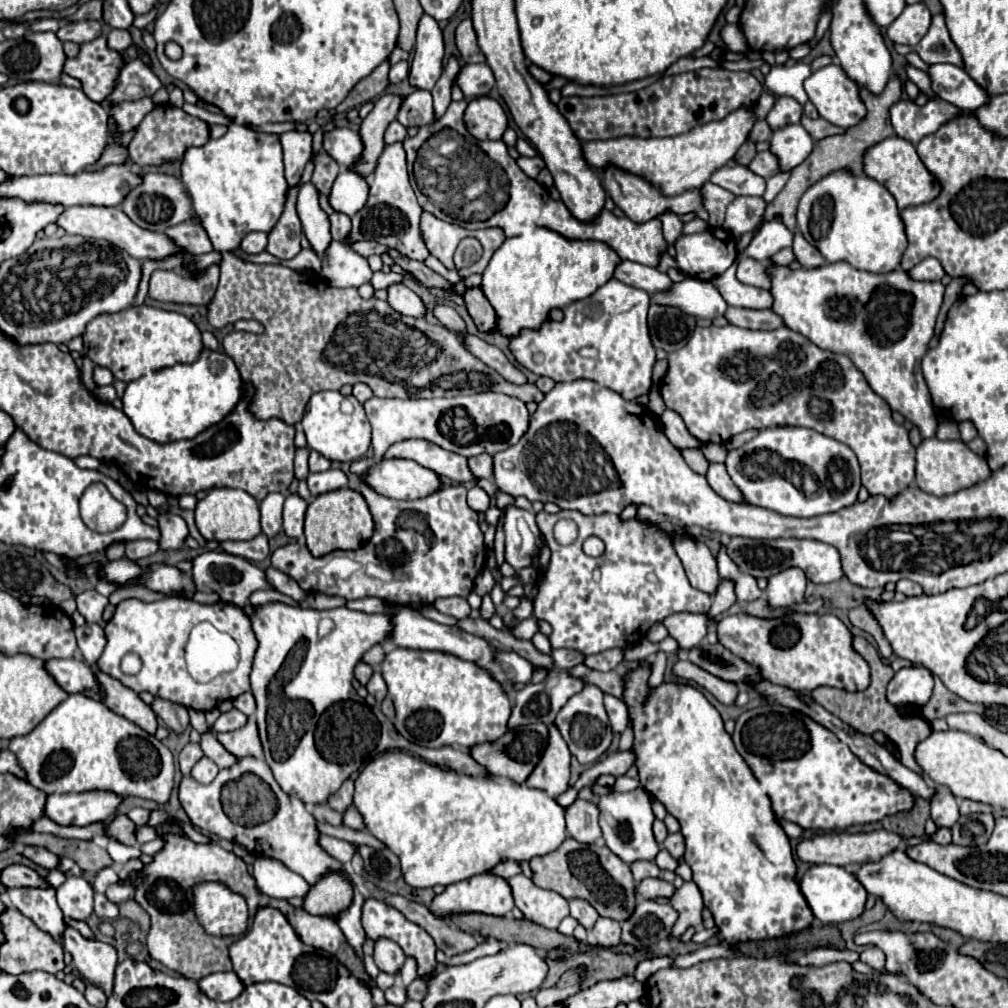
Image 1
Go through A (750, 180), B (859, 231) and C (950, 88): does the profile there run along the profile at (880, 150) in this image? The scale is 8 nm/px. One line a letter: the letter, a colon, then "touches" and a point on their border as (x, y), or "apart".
A: apart
B: touches (885, 189)
C: apart

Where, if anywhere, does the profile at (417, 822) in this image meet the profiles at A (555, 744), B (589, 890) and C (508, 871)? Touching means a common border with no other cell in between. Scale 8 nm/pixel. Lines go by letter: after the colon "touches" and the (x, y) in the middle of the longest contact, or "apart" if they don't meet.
A: touches (540, 789)
B: touches (549, 852)
C: touches (502, 861)

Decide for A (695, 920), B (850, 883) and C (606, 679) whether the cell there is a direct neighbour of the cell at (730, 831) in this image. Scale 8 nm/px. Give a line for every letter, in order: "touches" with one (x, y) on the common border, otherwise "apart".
A: touches (699, 891)
B: touches (806, 901)
C: touches (623, 684)

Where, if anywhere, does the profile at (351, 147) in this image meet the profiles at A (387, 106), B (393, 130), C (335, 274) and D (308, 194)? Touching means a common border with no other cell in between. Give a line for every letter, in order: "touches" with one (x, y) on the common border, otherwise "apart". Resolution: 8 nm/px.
A: touches (362, 148)
B: apart
C: apart
D: apart

